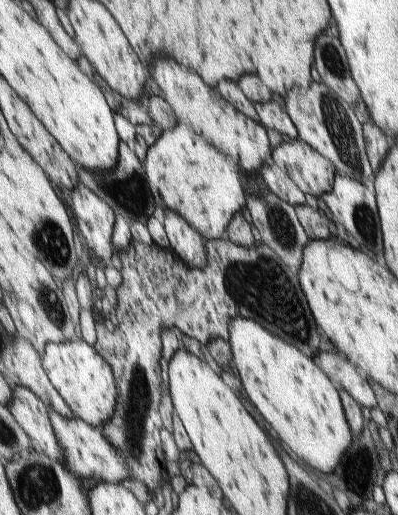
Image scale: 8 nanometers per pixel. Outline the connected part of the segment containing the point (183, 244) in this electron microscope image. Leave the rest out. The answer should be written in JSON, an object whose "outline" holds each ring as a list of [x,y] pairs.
{"outline":[[[165,209],[165,231],[171,247],[187,265],[191,267],[206,267],[208,239],[201,237],[179,213]]]}

